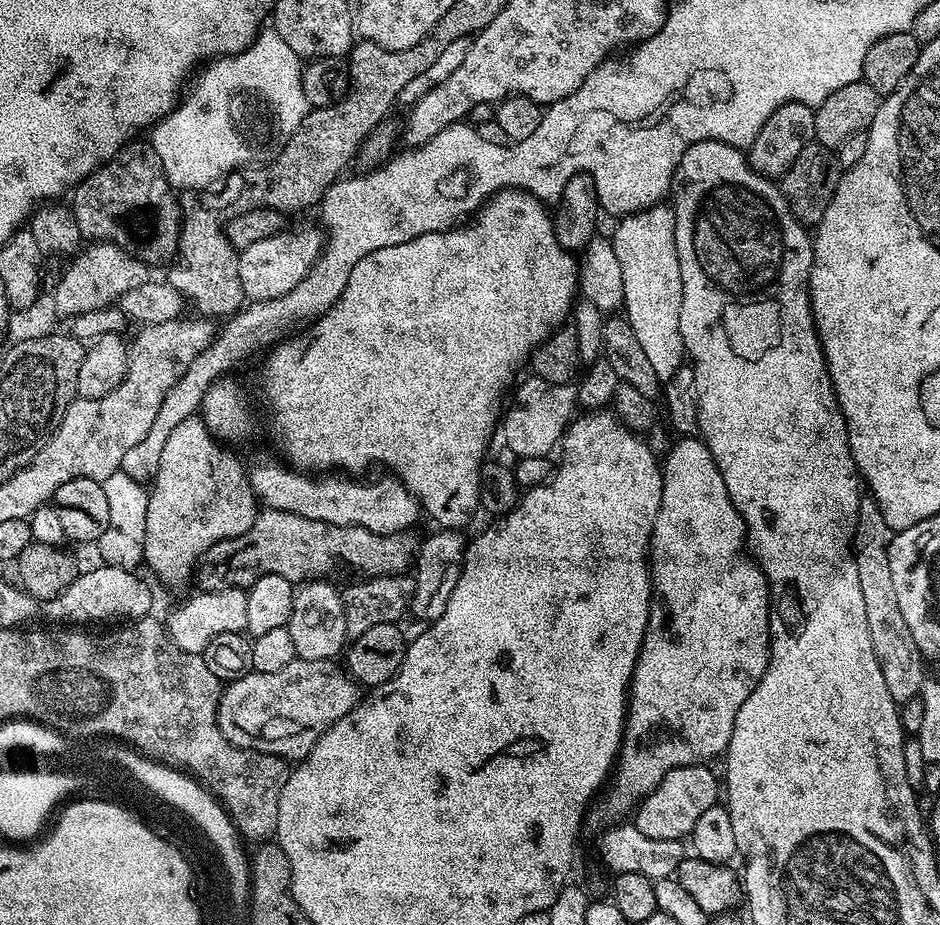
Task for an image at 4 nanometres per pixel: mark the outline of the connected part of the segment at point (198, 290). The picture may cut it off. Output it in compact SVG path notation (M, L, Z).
M192 200L188 211L182 214L182 231L179 240L180 261L172 268L172 273L166 276L185 301L197 308L204 318L227 318L239 311L246 297L242 290L242 274L238 274L240 252L237 245L228 241L228 233L224 228L216 229L216 220L208 216L208 212L200 212L200 204Z

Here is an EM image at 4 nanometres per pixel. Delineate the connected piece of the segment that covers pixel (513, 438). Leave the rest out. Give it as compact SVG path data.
M529 375L519 386L514 400L506 410L503 422L504 440L515 457L548 456L551 449L561 441L577 407L577 387L571 384L554 384Z

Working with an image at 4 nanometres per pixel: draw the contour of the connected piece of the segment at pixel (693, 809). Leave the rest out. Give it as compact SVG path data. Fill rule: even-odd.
M701 762L670 770L670 774L666 774L666 778L662 778L662 782L658 782L656 789L639 801L638 807L635 809L635 811L637 810L636 817L634 817L636 829L642 834L646 834L646 838L683 841L685 838L691 837L692 832L700 823L702 810L709 811L710 806L717 804L716 795L719 792L721 795L722 792L721 781L718 776L718 781L716 781L715 774L708 768L711 767L707 763Z

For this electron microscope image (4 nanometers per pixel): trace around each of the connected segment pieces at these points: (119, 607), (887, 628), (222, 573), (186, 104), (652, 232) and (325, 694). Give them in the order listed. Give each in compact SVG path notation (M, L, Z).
M99 566L89 572L81 571L75 582L53 600L43 601L42 608L52 620L69 620L72 626L88 626L91 620L112 620L115 616L124 618L143 618L153 611L152 592L140 584L136 572L124 568Z
M863 495L859 502L858 518L855 534L852 535L852 555L858 566L858 582L861 583L862 600L865 603L866 622L874 647L874 656L878 659L882 678L885 679L886 690L894 698L898 706L919 695L924 685L924 655L914 642L913 634L906 623L906 618L899 609L898 594L895 593L894 578L891 577L888 544L892 540L894 530L886 524L875 499L871 495Z
M273 508L257 511L254 526L246 534L218 542L204 552L204 557L194 573L199 591L221 592L231 588L249 589L260 576L278 574L286 578L293 586L299 586L317 578L336 578L332 576L352 576L356 580L369 580L372 576L399 576L413 567L414 557L418 551L417 541L412 541L411 531L398 532L394 536L380 536L358 526L331 524L314 518L299 516L293 512L283 512Z
M272 26L261 27L260 31L256 34L256 39L247 48L244 48L241 52L237 52L234 56L221 56L211 61L204 70L205 72L200 77L198 77L199 75L195 77L195 80L197 79L196 85L194 85L194 80L191 87L187 89L183 99L150 132L150 143L154 146L154 150L158 150L158 158L162 162L162 170L166 174L169 184L176 190L211 189L213 185L223 181L229 174L240 170L243 164L261 163L260 165L263 165L265 162L275 160L277 154L284 149L286 142L294 134L294 130L298 130L302 118L306 118L306 114L310 111L310 105L306 98L306 90L302 90L302 74L304 73L302 59L286 46L285 39L280 38Z
M661 202L653 208L623 217L617 224L620 225L616 233L611 233L610 239L622 266L622 312L650 366L654 366L654 374L666 382L681 367L686 356L682 334L678 330L678 314L682 310L682 270L674 246L674 214L667 203Z
M298 658L290 662L290 666L278 670L278 674L251 672L225 683L216 711L216 720L224 737L233 742L273 740L280 744L283 740L296 740L299 736L323 736L332 725L350 714L362 699L361 685L338 665L336 660Z

